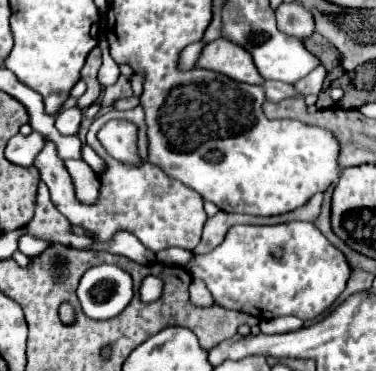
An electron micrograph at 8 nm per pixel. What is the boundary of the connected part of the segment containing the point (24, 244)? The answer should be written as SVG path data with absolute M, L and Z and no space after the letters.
M20 236L20 242L18 242L18 250L26 256L38 256L40 252L44 252L46 248L50 246L50 242L44 242L44 240L34 240L32 236Z

